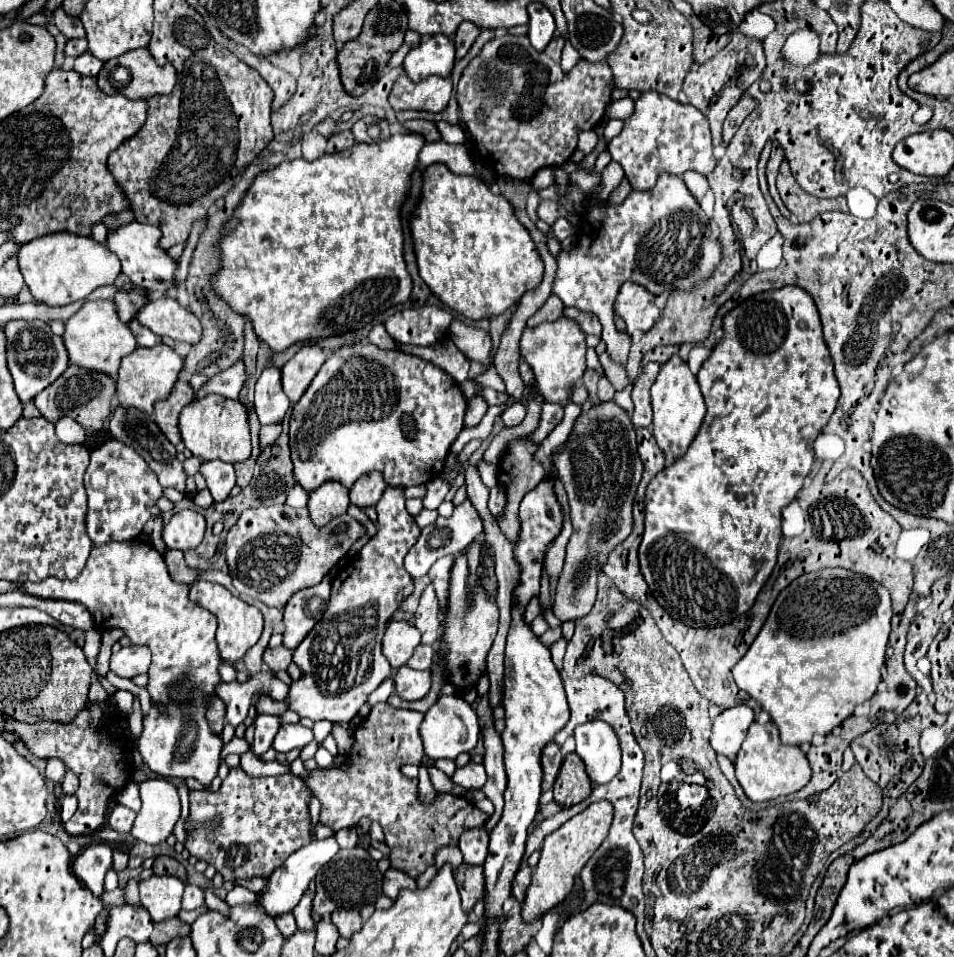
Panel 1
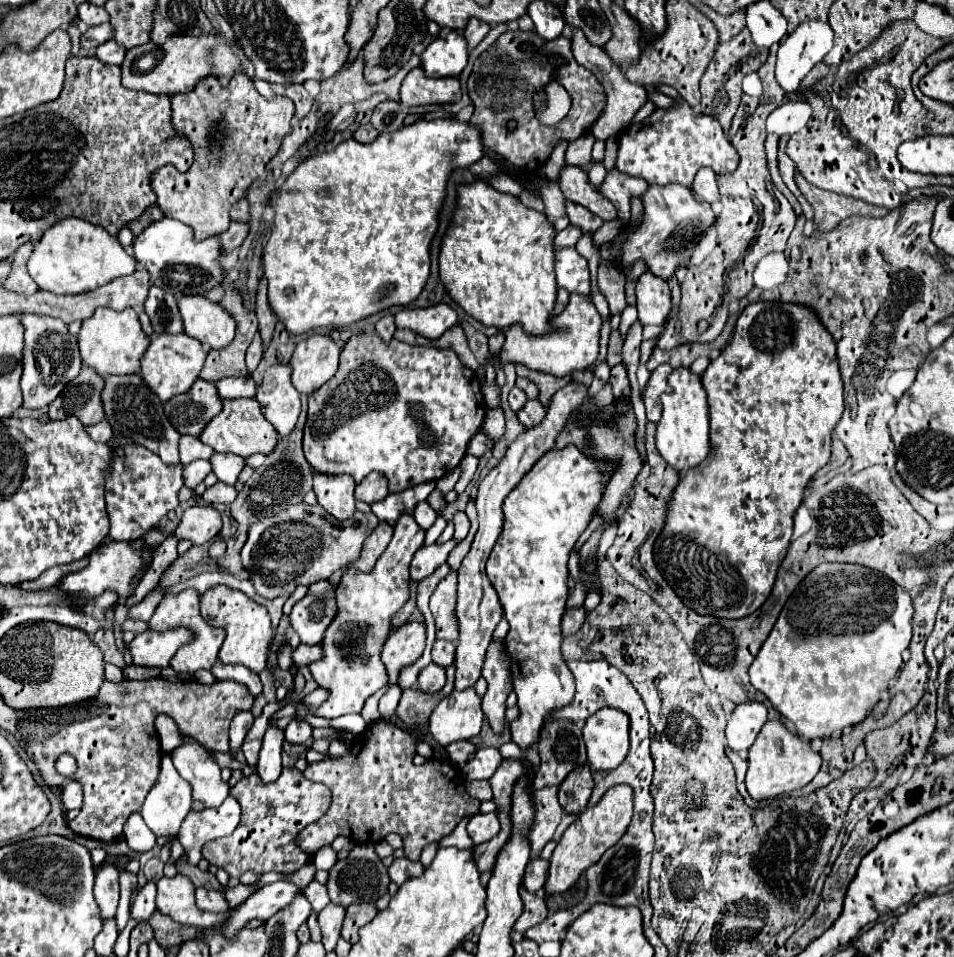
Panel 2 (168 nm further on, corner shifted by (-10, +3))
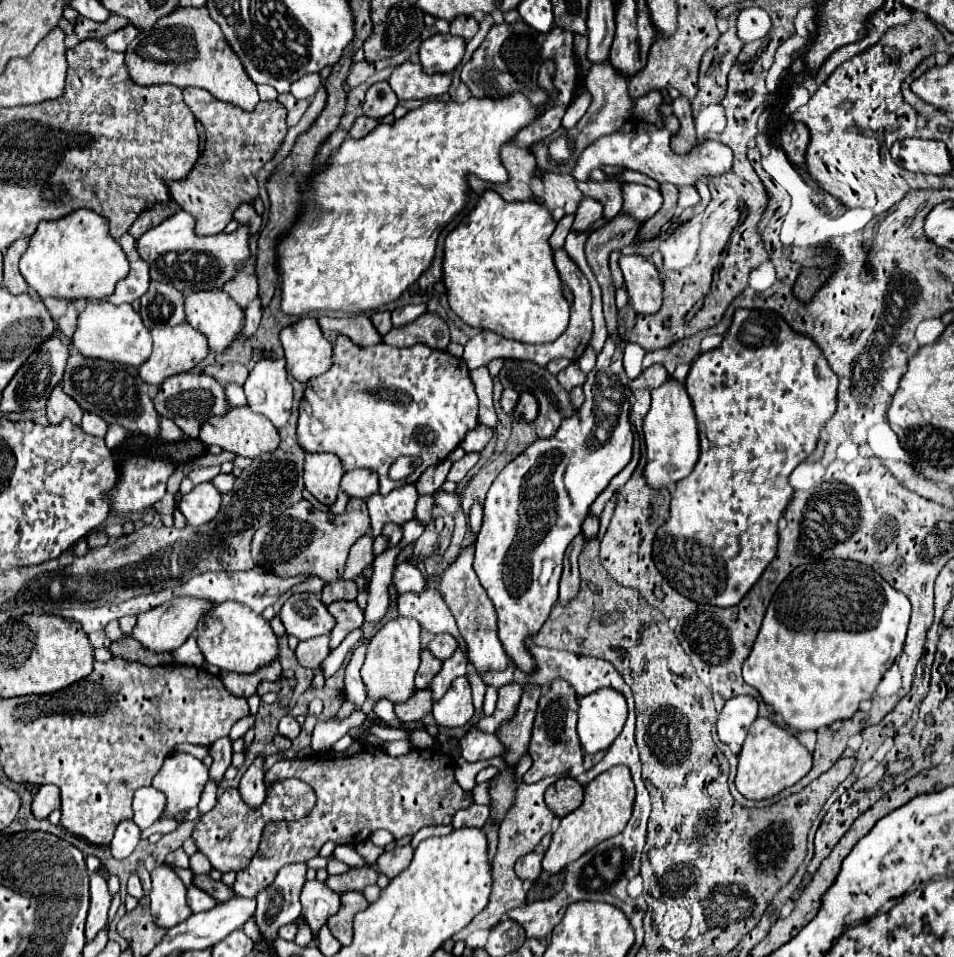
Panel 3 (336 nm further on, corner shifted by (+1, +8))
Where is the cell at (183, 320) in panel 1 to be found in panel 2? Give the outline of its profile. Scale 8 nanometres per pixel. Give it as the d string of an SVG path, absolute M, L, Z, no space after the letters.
M191 295L181 297L177 307L183 319L183 331L189 337L201 341L205 351L221 349L235 337L235 321L219 303Z

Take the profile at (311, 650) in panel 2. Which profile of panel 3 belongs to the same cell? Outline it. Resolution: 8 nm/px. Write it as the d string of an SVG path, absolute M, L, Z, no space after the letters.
M318 636L310 638L306 642L300 642L296 648L296 658L304 668L318 670L320 662L330 654L330 638L328 636Z

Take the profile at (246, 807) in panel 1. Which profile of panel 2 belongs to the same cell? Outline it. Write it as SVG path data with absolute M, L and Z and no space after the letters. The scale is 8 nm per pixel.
M285 767L281 777L269 785L263 785L261 777L253 771L249 777L243 777L235 787L231 787L229 795L239 801L243 819L237 825L237 831L229 837L203 845L203 857L211 865L217 865L227 871L229 877L239 879L245 871L293 873L311 861L311 855L297 845L297 837L329 809L331 793L325 785L305 779L305 775L295 767Z

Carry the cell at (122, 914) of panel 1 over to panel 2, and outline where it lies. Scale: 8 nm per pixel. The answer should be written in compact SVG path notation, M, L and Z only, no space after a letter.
M147 883L131 903L131 919L137 923L149 923L155 909L155 883Z

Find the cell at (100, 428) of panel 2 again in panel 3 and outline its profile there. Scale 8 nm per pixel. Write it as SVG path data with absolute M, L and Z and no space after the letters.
M84 412L80 426L84 428L86 434L90 434L90 436L98 436L98 438L104 438L106 428L108 428L108 424L106 424L100 416L94 416L94 414L90 414L90 412Z

